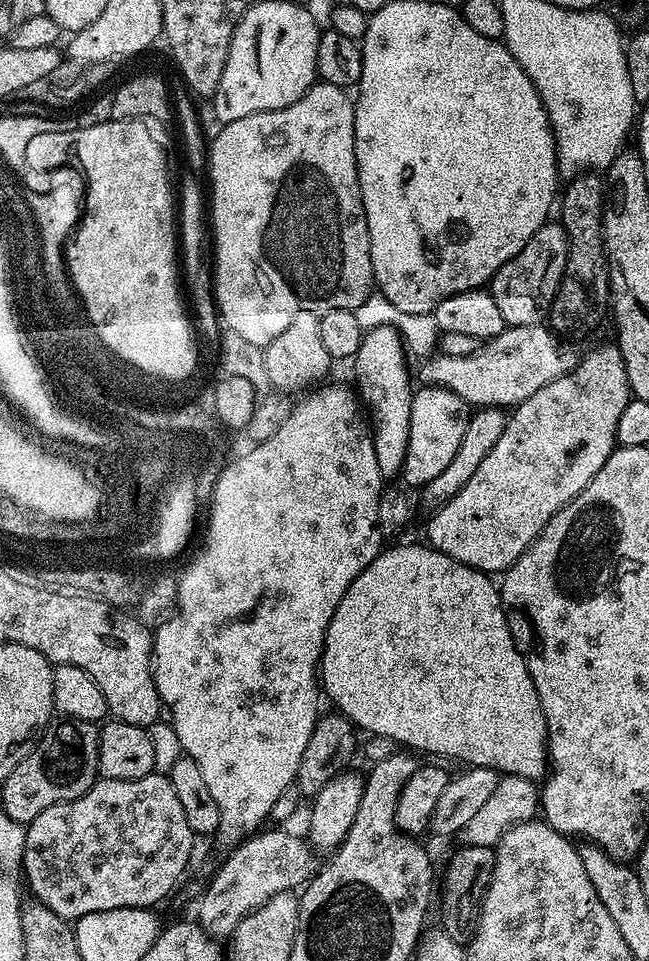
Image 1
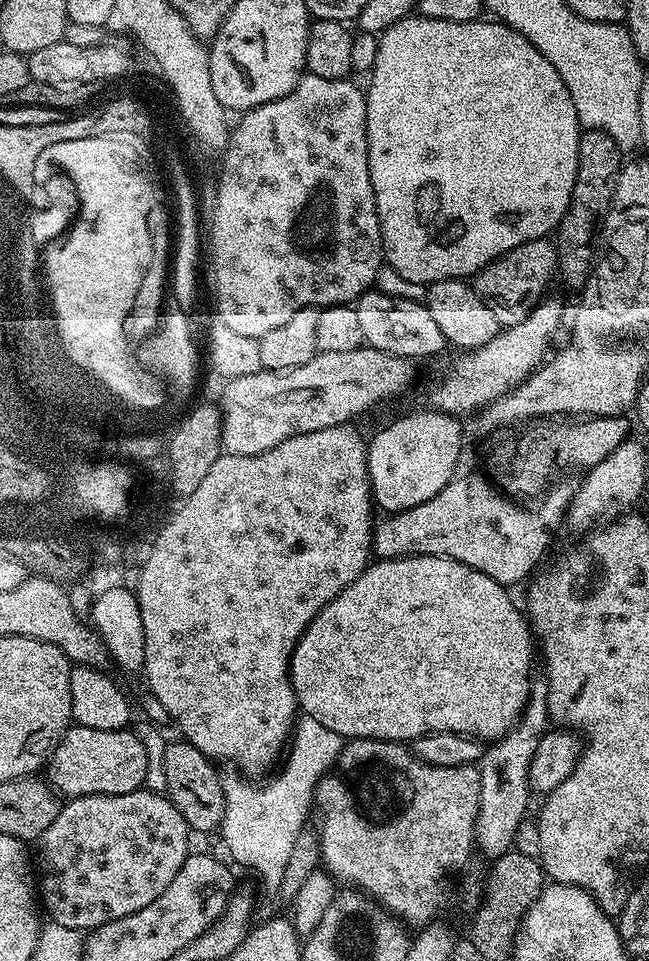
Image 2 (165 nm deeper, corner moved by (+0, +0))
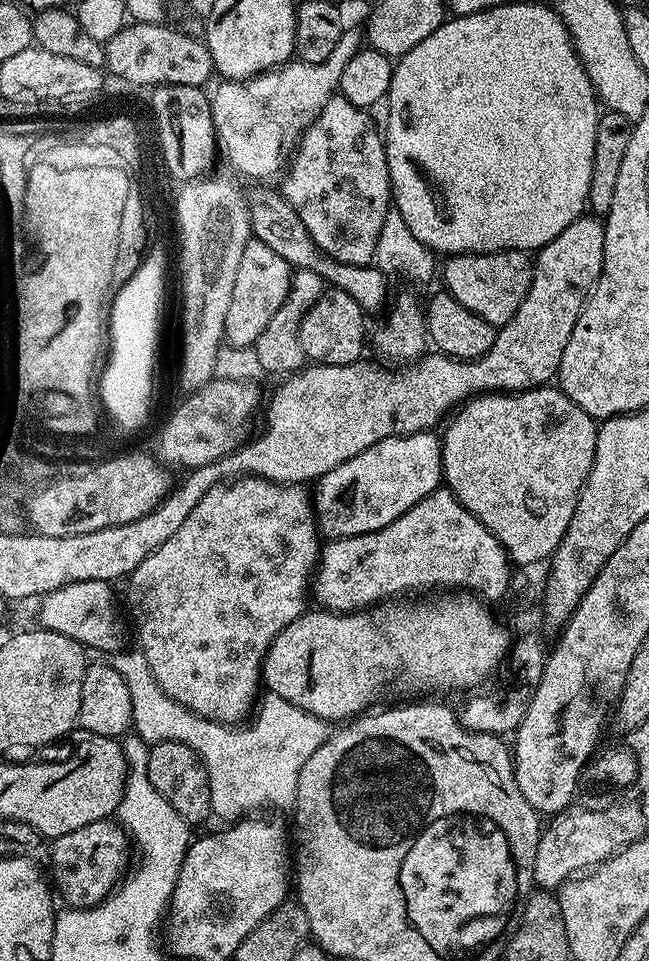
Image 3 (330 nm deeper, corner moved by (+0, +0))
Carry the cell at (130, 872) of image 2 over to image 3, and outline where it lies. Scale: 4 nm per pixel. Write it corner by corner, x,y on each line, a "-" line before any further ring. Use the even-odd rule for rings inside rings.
109,818
107,820
99,820
98,822
90,822
90,826
81,826
79,830
70,830
70,834
62,834
61,836
55,837
55,839
53,839
51,841
51,844
52,844
52,880
53,880
53,881
51,880
51,883
54,885
54,888
55,888
54,883
56,883
57,889
55,888
55,891
58,893
58,896
59,896
58,891
60,891
61,898
65,900
63,903
65,905
67,905
67,907
69,907
69,908
93,908
94,905
102,903
102,901
105,900
105,898
107,898
107,896
112,895
116,885
121,883
122,877
125,875
126,869
129,867
129,864
128,864
128,848
129,848
129,852
130,852
129,837
127,835
125,835
125,833
122,831
121,825
119,823
117,823
117,821
115,819
112,819
112,818

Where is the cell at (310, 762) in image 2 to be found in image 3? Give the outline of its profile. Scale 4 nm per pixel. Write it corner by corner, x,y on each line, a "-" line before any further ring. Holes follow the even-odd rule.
113,659
111,661
112,668
118,670
118,674
122,674
122,682
126,682
126,690
130,690
132,728
135,735
149,746
157,744
160,740
182,742
182,746
190,746
190,750
194,750
194,754
198,754
210,782
210,802
212,803
212,816
215,819
224,820
220,822
235,822
249,814
259,813
256,812
259,808
284,808
287,804
289,807
295,801
298,774
302,770
306,758
310,758
310,754
314,754
314,750
318,750
318,746
322,746
328,741
329,721
286,702
286,698
278,698
278,694
268,692
259,697
254,708
254,715
251,717
252,724
248,724
249,722
219,724
217,720
207,720
196,716
178,702
171,700
154,682
150,668
146,666
144,659
135,659

